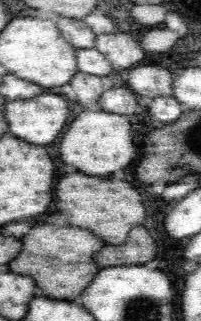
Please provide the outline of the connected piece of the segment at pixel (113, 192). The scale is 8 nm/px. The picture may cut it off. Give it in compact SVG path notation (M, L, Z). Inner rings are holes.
M69 173L57 181L55 205L61 215L73 223L73 227L89 229L109 245L123 245L129 237L129 231L137 225L143 225L147 211L141 199L141 193L123 179L95 179L85 173Z

